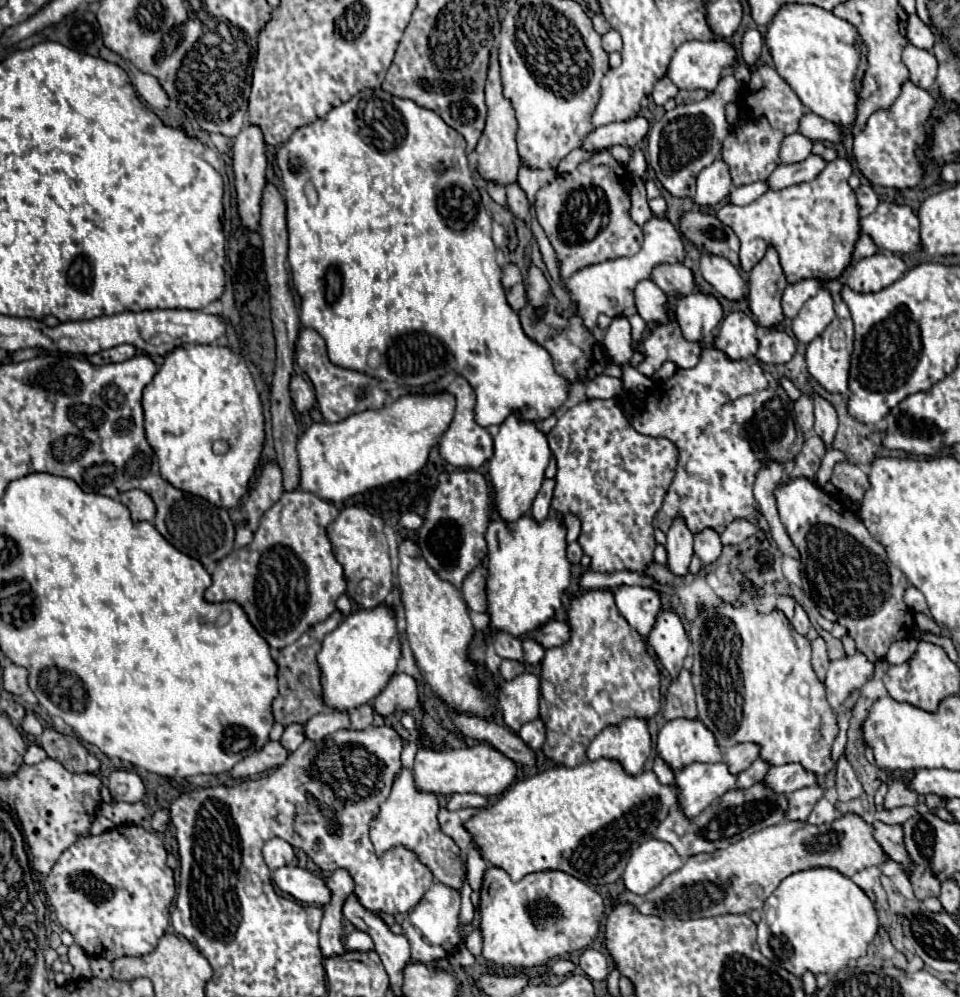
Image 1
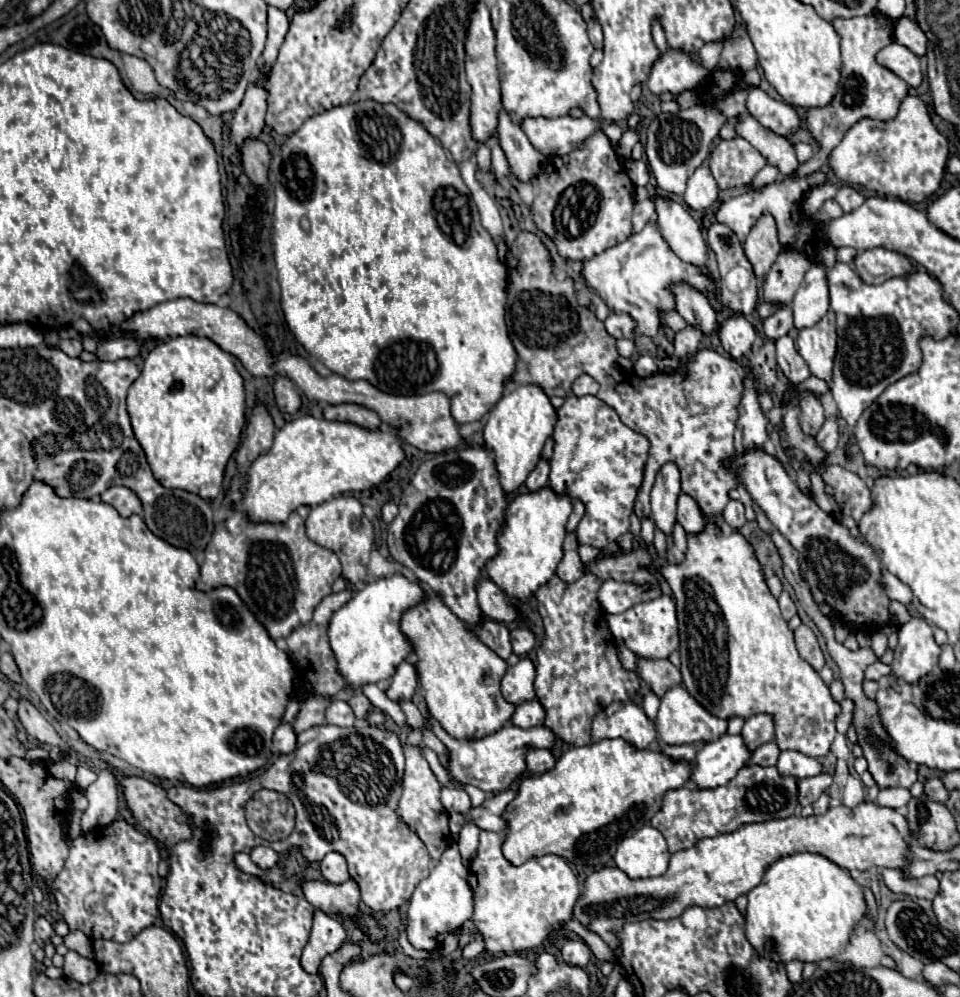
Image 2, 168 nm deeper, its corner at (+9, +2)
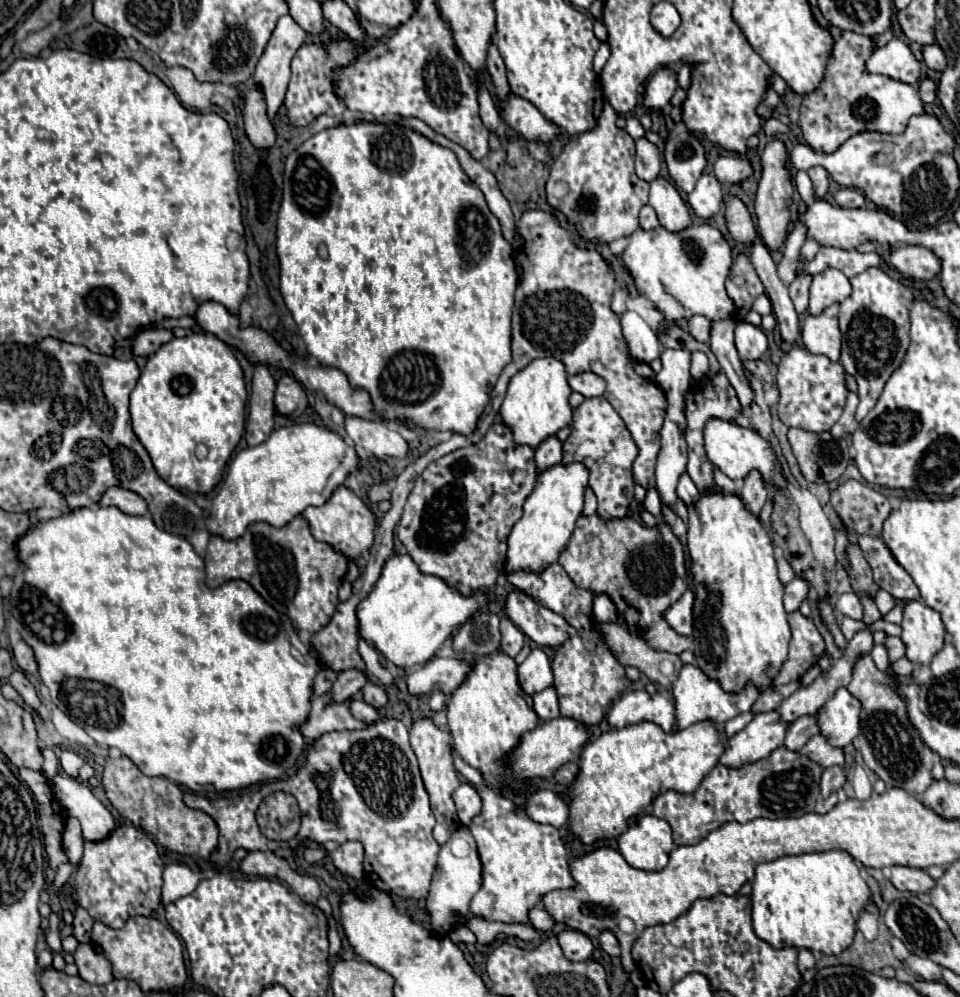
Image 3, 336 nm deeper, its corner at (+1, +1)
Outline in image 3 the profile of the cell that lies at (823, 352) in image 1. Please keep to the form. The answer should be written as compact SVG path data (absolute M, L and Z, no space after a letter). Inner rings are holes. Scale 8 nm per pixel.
M833 305L817 317L807 315L801 327L801 339L805 349L811 355L825 355L833 363L839 361L839 351L841 351L841 333L837 325L837 313L839 313L839 305Z

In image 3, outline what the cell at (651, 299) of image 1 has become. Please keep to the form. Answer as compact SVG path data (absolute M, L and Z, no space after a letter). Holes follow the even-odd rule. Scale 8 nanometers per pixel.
M695 315L695 317L691 317L689 321L687 321L687 329L689 329L689 333L697 339L697 341L703 341L703 343L707 343L709 341L709 319L705 319L705 317L701 317L701 315Z

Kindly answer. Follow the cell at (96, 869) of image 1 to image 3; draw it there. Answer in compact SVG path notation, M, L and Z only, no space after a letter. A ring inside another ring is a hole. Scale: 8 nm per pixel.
M119 825L103 841L85 841L83 859L77 871L73 873L77 903L83 909L87 909L95 921L105 923L111 929L121 929L129 917L133 915L151 917L161 907L161 887L163 887L161 873L163 873L163 861L159 857L159 851L153 839L133 825Z

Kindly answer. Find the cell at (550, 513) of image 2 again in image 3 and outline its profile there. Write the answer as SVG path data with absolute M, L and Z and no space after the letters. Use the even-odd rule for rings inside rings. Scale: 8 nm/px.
M573 463L569 467L557 465L551 467L549 471L543 471L537 477L535 489L523 505L523 517L515 523L509 535L505 573L517 573L517 571L541 573L543 569L559 561L559 555L567 549L575 523L583 511L581 493L585 493L587 489L587 479L589 471L585 471L581 463Z

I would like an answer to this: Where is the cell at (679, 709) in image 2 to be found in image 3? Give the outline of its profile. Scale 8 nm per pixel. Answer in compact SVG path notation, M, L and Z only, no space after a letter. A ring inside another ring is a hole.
M683 665L679 679L671 685L671 695L673 695L673 705L675 705L675 719L677 719L677 729L687 729L689 725L697 721L713 721L713 723L725 723L731 717L737 717L741 713L747 713L755 699L759 697L759 691L755 687L745 687L745 691L737 695L729 695L717 687L711 679L705 679L705 673L695 667L695 665Z

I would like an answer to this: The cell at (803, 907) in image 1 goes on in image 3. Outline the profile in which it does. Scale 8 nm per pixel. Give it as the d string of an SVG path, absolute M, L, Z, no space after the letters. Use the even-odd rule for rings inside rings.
M845 851L803 853L779 857L755 867L753 879L753 929L771 947L809 949L823 955L841 955L851 947L859 913L869 903L871 891L861 879L853 857Z

